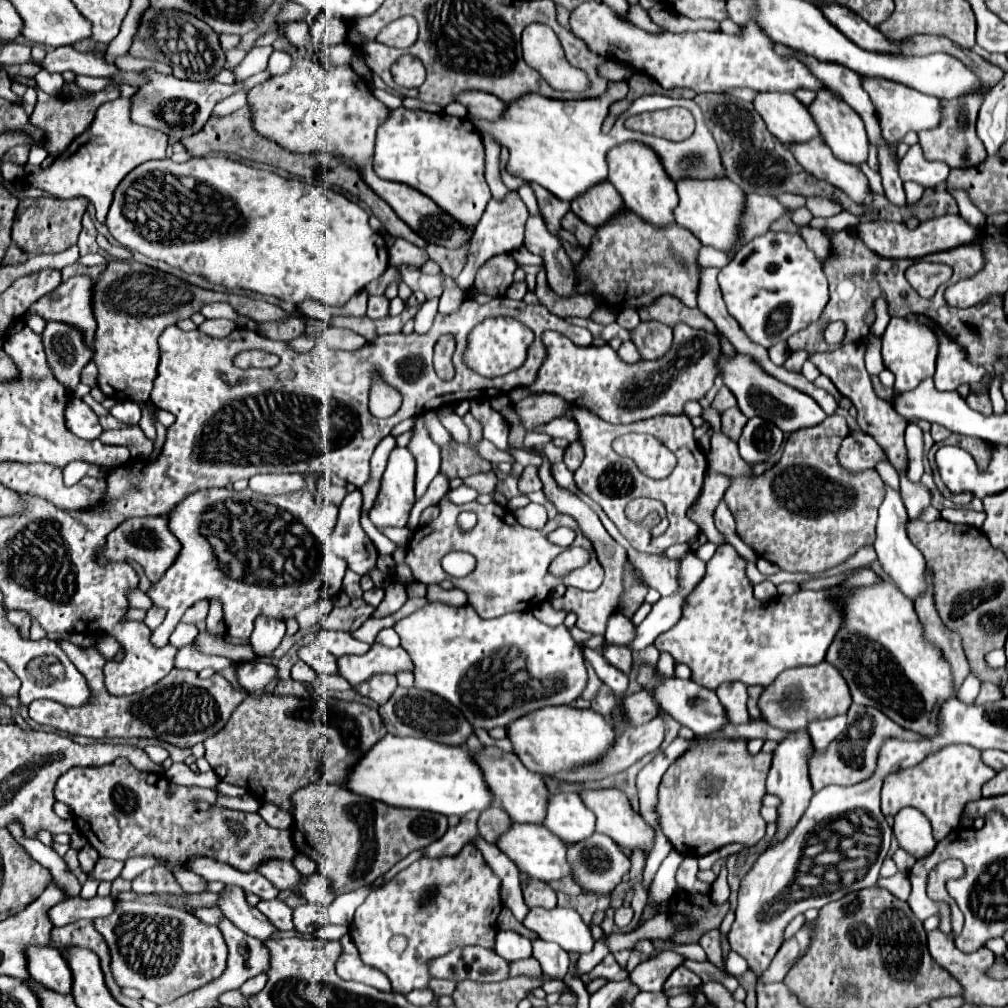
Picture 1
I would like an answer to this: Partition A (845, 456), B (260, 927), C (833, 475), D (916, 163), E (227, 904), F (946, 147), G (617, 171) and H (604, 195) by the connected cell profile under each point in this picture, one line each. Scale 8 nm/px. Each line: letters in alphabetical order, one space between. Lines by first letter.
A
B E
C
D
F
G
H

